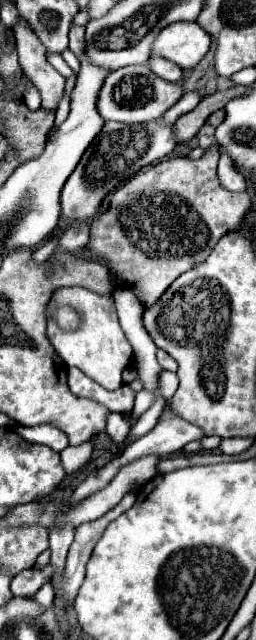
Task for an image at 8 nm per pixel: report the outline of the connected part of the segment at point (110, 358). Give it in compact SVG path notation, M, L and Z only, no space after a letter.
M60 288L50 300L52 306L58 304L70 304L78 310L80 314L80 330L74 332L64 332L56 326L56 322L51 318L47 319L47 336L57 354L64 360L67 367L80 368L86 376L96 380L100 386L106 390L116 390L122 386L122 372L124 368L130 366L132 362L132 346L126 340L120 324L118 324L118 314L114 306L114 298L110 296L100 296L88 288Z

